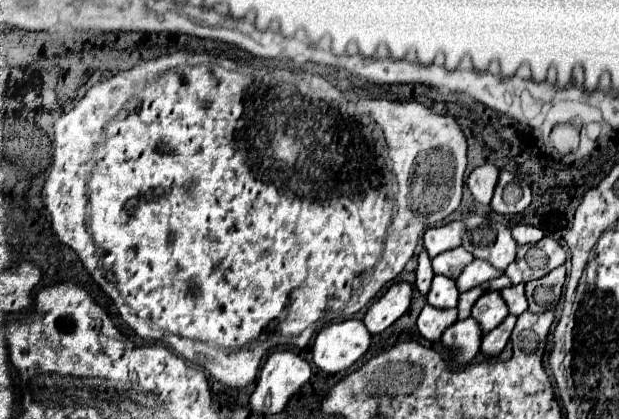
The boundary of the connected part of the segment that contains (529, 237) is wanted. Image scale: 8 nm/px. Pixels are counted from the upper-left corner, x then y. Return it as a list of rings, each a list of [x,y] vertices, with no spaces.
[[[514,225],[512,237],[518,245],[526,245],[526,243],[538,243],[544,237],[544,233],[532,225]]]

